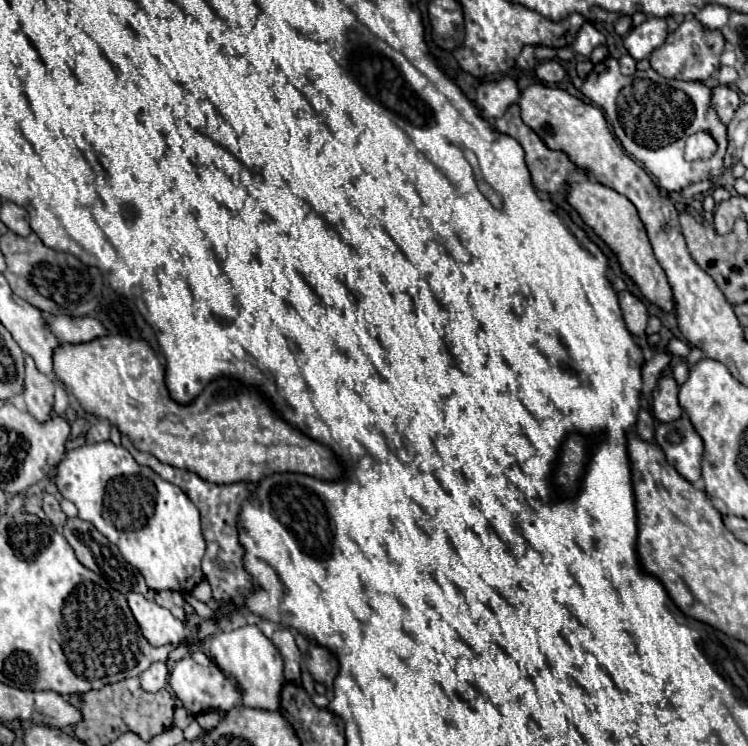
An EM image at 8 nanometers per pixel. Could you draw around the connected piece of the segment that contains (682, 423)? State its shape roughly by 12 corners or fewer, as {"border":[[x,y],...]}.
{"border":[[685,414],[655,440],[685,480],[701,478],[703,440]]}

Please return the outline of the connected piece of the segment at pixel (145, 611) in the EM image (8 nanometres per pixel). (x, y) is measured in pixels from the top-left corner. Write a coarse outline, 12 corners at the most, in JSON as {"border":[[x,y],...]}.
{"border":[[127,594],[129,608],[151,646],[179,642],[185,624],[167,608]]}

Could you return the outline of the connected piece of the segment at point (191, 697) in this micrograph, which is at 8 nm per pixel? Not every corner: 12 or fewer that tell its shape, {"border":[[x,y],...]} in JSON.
{"border":[[197,650],[169,684],[191,714],[237,706],[237,684]]}

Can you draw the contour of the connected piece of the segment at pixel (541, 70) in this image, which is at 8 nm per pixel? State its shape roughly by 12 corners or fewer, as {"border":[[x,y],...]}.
{"border":[[557,60],[537,64],[535,76],[547,86],[565,78]]}

